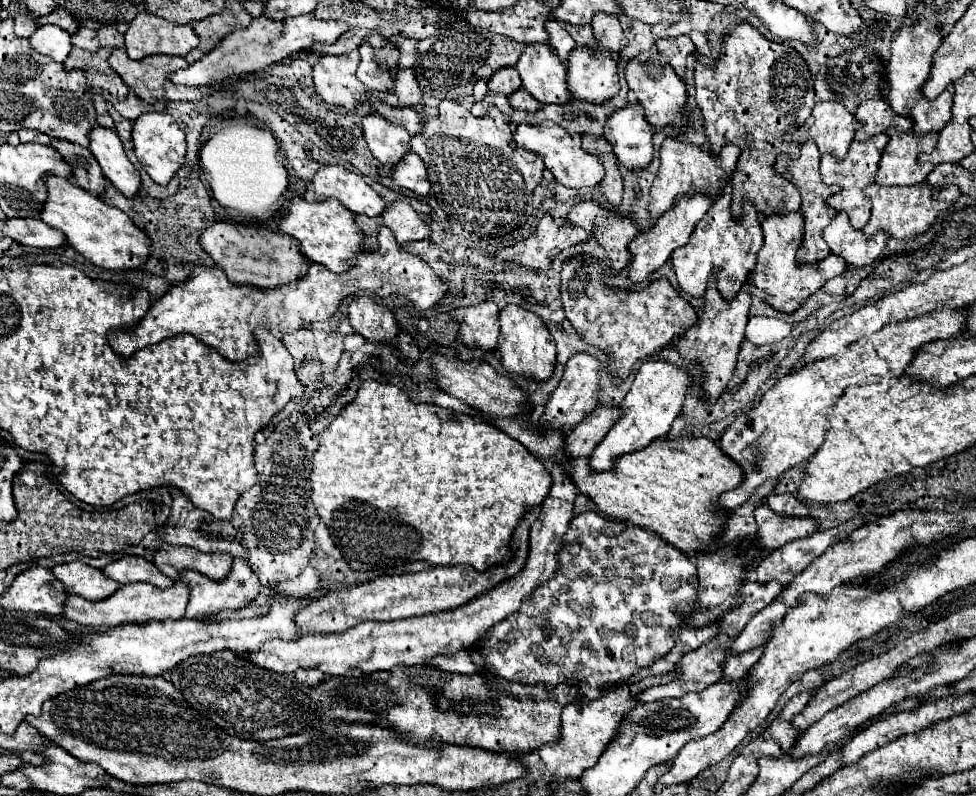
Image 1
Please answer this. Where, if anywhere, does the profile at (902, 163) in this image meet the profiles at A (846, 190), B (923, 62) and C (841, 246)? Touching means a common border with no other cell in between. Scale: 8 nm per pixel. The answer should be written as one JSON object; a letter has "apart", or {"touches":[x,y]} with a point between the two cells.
{"A":{"touches":[881,155]},"B":{"touches":[922,135]},"C":"apart"}

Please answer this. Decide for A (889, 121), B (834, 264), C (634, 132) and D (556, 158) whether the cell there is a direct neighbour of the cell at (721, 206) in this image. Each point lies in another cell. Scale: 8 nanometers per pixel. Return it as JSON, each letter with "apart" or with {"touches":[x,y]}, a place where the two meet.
{"A":"apart","B":{"touches":[759,249]},"C":"apart","D":"apart"}

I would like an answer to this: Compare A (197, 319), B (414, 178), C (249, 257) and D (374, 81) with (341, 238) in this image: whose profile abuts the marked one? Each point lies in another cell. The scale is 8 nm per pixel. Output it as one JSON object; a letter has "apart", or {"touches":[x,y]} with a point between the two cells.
{"A":{"touches":[336,272]},"B":"apart","C":{"touches":[296,241]},"D":"apart"}

